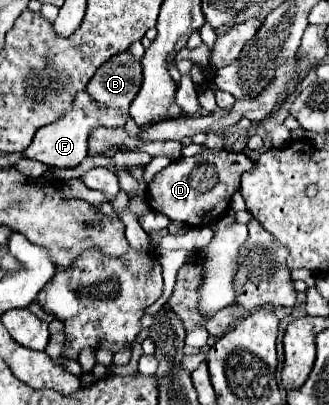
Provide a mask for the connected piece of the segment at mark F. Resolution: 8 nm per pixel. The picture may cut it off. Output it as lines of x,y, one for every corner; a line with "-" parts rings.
79,91
73,97
73,107
65,111
63,117
57,119
55,123
41,127
35,133
33,143
23,153
25,157
47,163
51,167
77,167
87,157
87,139
91,131
97,127
107,127
107,129
125,127
125,119
127,117
121,111
115,111
115,107
113,109
103,107
103,103
95,103
95,99
91,99
85,91

